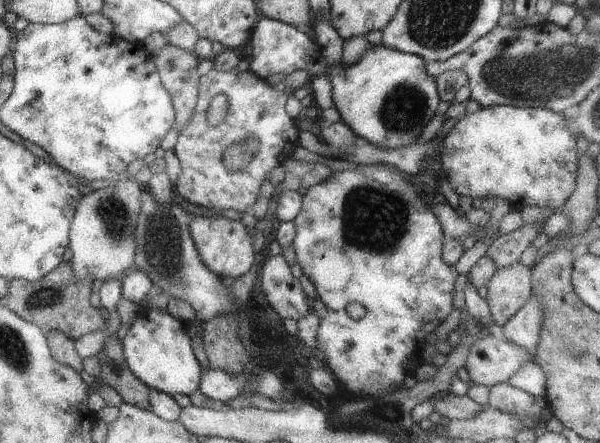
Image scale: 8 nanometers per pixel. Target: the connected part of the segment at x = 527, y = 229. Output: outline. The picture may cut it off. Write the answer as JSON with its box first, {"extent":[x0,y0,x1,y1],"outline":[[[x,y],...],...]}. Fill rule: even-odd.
{"extent":[484,223,540,269],"outline":[[[540,223],[522,224],[507,234],[498,234],[491,240],[484,256],[493,262],[496,269],[519,261],[521,252],[540,231]]]}

